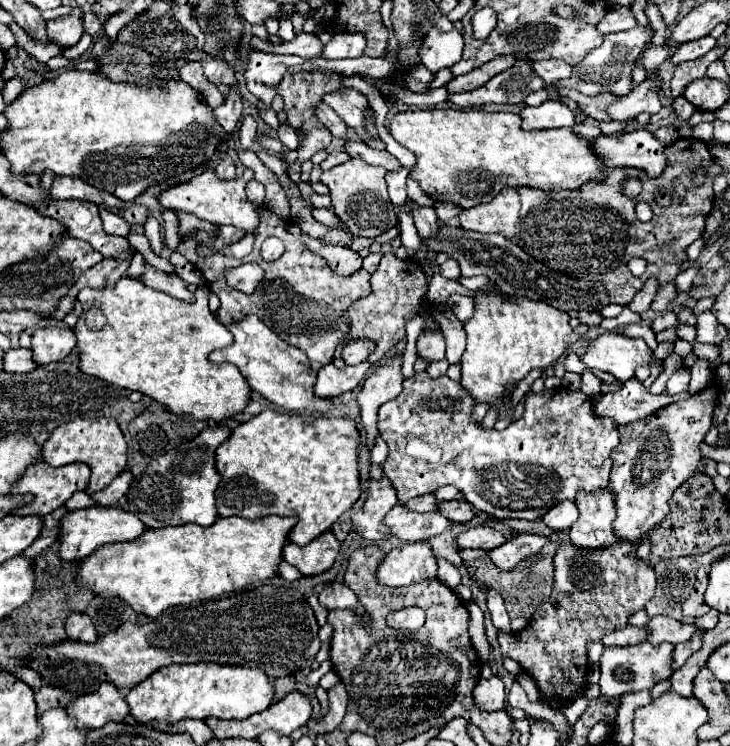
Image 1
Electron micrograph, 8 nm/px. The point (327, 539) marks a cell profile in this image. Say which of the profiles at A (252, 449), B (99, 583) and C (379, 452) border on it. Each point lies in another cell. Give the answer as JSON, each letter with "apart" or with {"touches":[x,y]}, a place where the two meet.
{"A":{"touches":[311,541]},"B":{"touches":[282,551]},"C":"apart"}

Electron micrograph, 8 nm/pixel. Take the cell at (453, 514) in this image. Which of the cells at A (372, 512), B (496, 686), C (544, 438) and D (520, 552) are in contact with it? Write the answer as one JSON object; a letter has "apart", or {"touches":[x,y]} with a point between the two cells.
{"A":"apart","B":"apart","C":{"touches":[469,502]},"D":"apart"}

